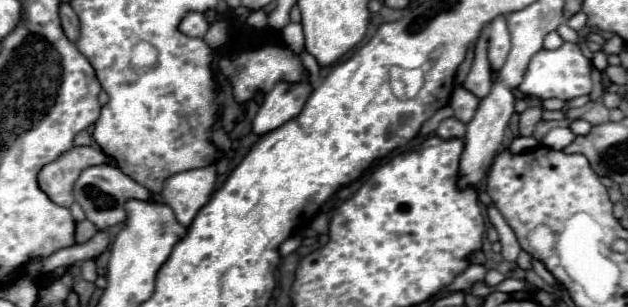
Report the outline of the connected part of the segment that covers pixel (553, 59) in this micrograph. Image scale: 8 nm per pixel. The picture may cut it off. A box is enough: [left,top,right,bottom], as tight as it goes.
[520,43,592,99]

